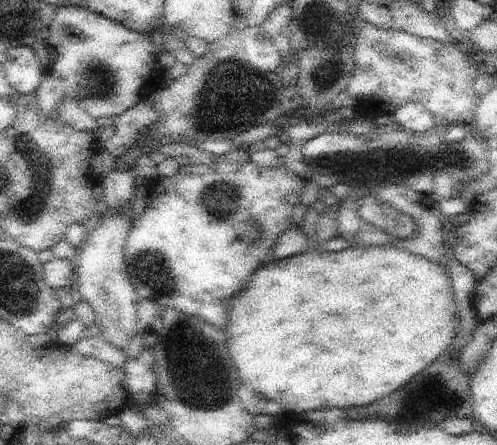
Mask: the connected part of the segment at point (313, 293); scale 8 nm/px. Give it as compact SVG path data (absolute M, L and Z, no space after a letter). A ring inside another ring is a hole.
M313 243L310 248L300 254L274 260L266 266L258 267L251 279L239 290L232 300L228 326L226 326L226 342L232 362L238 368L238 376L242 385L250 387L254 392L275 400L282 406L284 412L303 413L325 408L349 409L368 406L372 402L390 396L400 386L430 366L441 354L450 349L461 326L459 310L455 303L455 292L447 271L446 263L435 263L426 260L407 250L393 246L356 246L343 251L325 251Z

